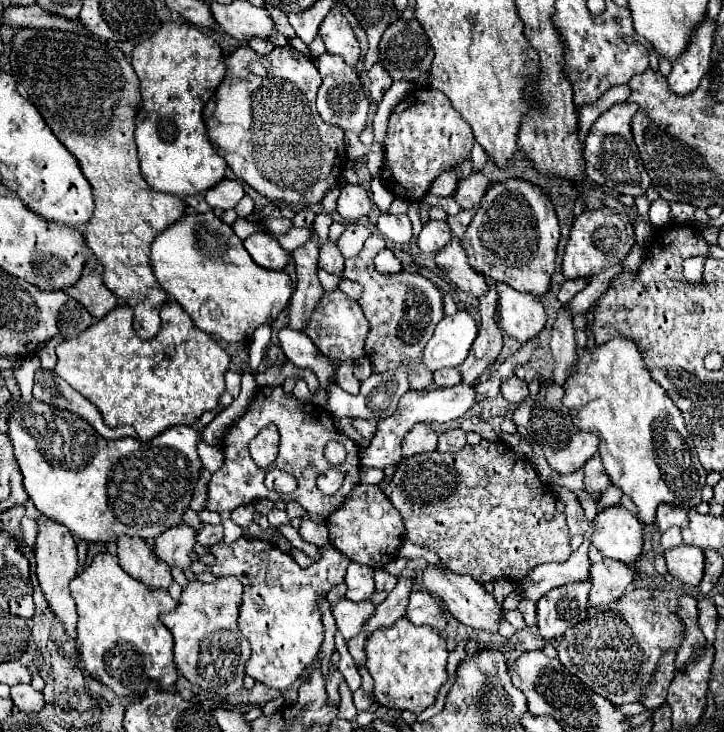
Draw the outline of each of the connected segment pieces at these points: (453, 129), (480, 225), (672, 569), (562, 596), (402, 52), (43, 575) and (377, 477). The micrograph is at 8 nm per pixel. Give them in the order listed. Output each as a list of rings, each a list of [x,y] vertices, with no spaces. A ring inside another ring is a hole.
[[[433,88],[411,90],[389,114],[387,138],[383,142],[385,160],[381,168],[383,186],[405,202],[419,202],[433,180],[471,158],[471,128],[451,108],[447,96]]]
[[[509,180],[489,188],[461,238],[469,266],[475,272],[535,296],[543,296],[549,290],[557,242],[559,224],[551,200],[545,200],[541,188],[523,180]]]
[[[681,544],[677,548],[669,548],[665,550],[665,562],[667,562],[667,570],[673,578],[679,578],[685,584],[697,586],[703,578],[703,550],[695,548],[695,546],[687,546]]]
[[[591,580],[563,584],[541,596],[537,602],[537,628],[545,640],[555,640],[587,616],[587,596]]]
[[[419,20],[393,22],[379,42],[379,64],[393,80],[415,80],[433,62],[433,48]]]
[[[37,520],[39,524],[39,534],[35,542],[35,558],[37,558],[37,578],[41,584],[41,590],[49,602],[49,608],[53,614],[63,622],[65,634],[69,638],[77,638],[75,624],[77,624],[77,612],[75,612],[75,600],[69,594],[69,582],[75,578],[79,562],[77,562],[77,548],[75,540],[69,532],[69,528],[63,528],[63,524],[55,524],[53,520]]]
[[[361,466],[361,482],[363,484],[379,484],[383,480],[383,470]]]

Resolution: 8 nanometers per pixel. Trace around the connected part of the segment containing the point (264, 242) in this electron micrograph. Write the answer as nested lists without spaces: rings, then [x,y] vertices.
[[[265,232],[251,234],[243,244],[245,244],[245,250],[251,254],[251,258],[261,268],[267,268],[267,270],[285,270],[285,266],[291,260],[291,252],[283,250],[281,244]]]

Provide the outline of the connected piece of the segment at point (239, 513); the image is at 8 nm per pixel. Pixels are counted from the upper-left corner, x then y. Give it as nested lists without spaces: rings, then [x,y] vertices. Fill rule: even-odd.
[[[253,504],[243,506],[243,508],[235,508],[235,512],[231,512],[231,520],[235,524],[239,524],[243,530],[247,530],[247,526],[253,518],[255,518],[255,506]]]

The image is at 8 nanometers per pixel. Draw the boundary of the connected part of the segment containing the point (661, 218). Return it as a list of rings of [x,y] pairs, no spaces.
[[[657,198],[655,202],[651,202],[649,220],[657,228],[663,228],[665,224],[669,224],[669,202],[663,198]]]

